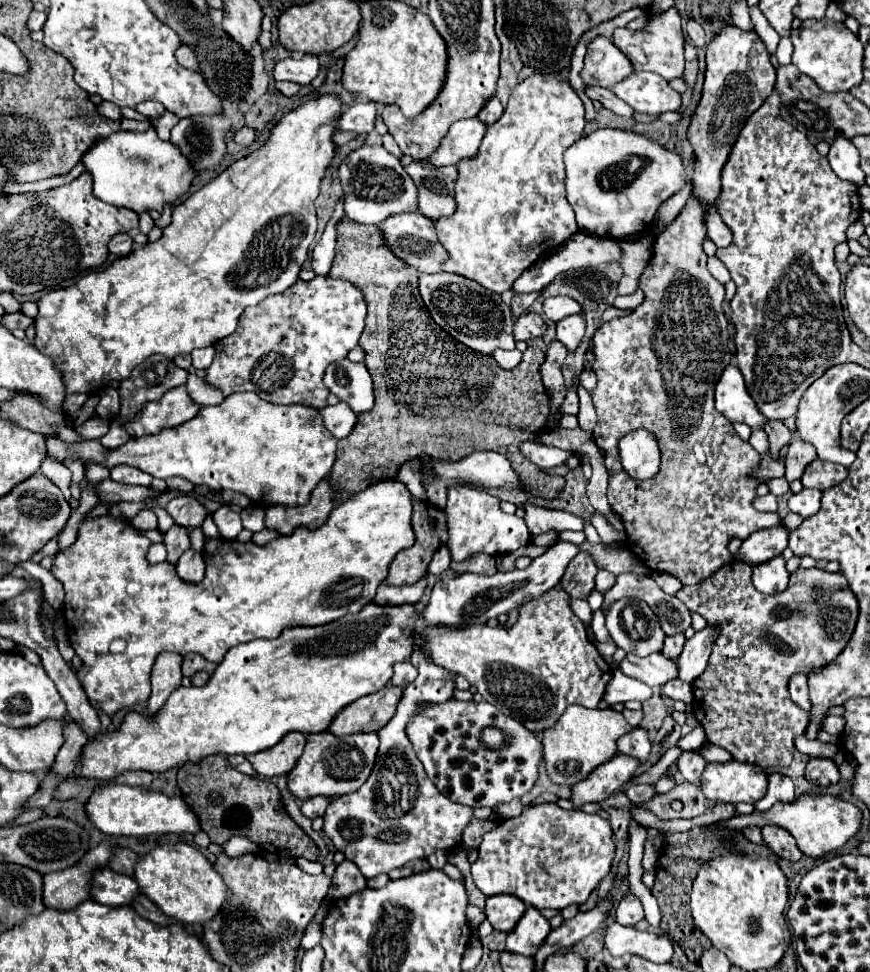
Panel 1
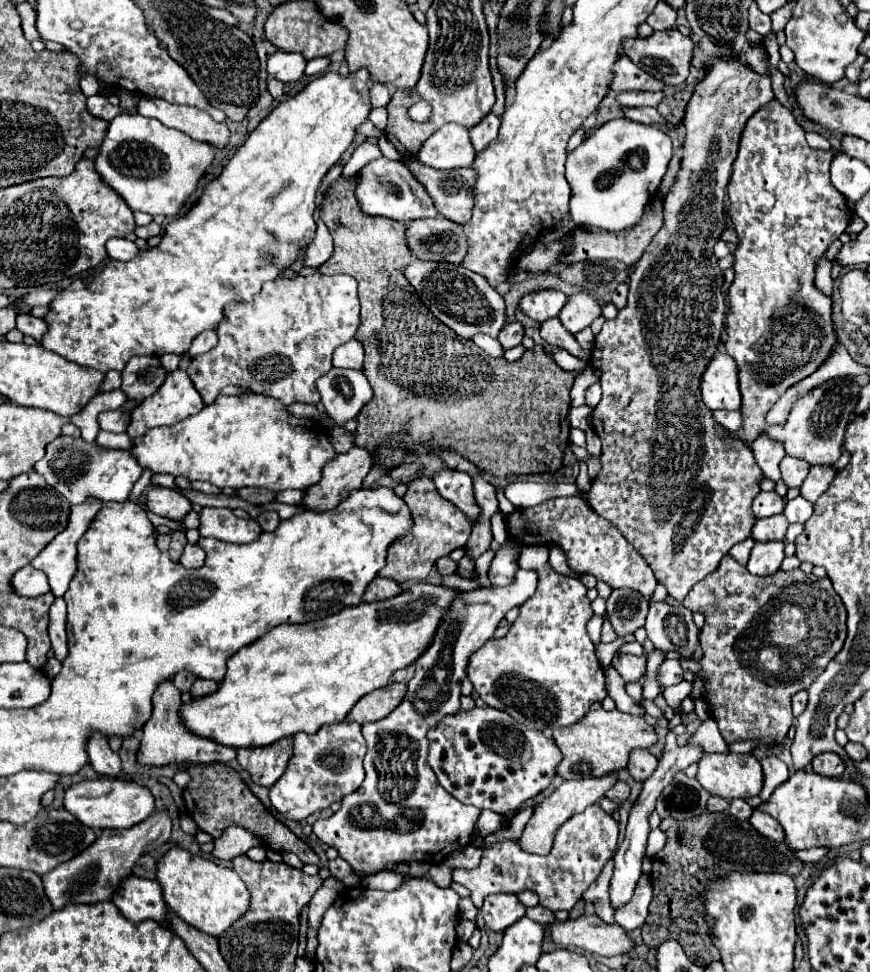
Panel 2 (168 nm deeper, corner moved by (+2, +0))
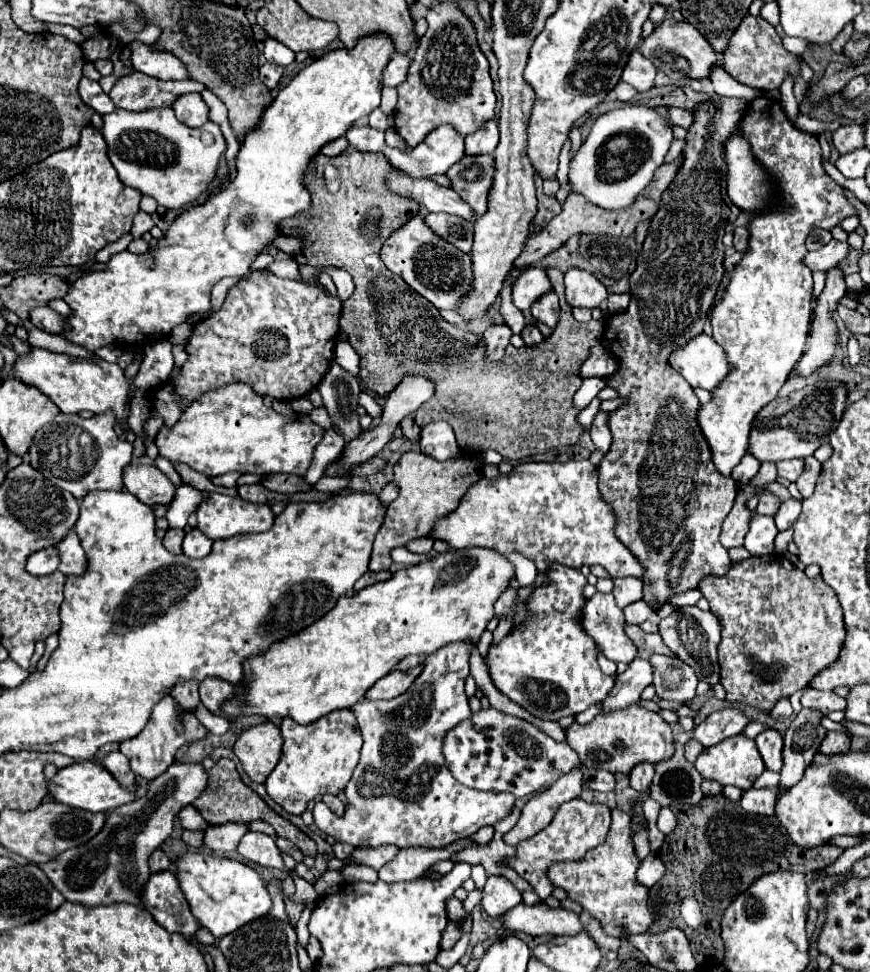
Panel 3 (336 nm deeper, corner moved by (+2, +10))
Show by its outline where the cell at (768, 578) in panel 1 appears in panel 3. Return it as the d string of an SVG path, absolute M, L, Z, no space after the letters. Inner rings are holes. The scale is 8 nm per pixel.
M755 514L743 546L749 550L751 556L771 556L771 554L775 554L777 534L779 534L779 530L777 530L773 518Z

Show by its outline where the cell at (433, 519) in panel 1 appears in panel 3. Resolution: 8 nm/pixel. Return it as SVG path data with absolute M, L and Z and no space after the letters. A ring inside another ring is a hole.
M465 450L465 454L457 462L437 462L421 452L405 452L401 460L395 464L395 478L393 478L393 482L399 486L399 498L393 500L387 508L385 522L375 538L369 570L377 572L389 568L393 562L391 560L393 548L407 546L409 542L419 538L429 538L435 530L437 520L455 512L461 498L481 478L481 474L483 464L479 454L469 454L469 450Z

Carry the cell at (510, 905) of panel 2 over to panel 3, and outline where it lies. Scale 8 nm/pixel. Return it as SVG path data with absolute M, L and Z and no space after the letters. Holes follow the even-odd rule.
M489 876L483 886L481 906L491 918L505 916L511 908L521 904L521 892L505 876Z

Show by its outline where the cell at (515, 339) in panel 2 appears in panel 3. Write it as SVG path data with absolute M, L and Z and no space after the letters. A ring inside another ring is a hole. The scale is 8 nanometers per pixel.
M507 324L489 326L483 334L483 340L487 344L487 358L489 360L503 358L503 350L509 346L511 336L513 336L513 330Z

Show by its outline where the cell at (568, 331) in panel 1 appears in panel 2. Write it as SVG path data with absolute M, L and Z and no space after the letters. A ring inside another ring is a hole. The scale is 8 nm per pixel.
M577 292L577 294L569 296L565 308L559 314L559 320L571 334L575 334L575 332L587 328L599 316L601 316L599 302L587 292Z

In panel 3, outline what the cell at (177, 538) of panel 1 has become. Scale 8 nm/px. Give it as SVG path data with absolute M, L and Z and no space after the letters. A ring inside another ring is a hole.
M169 528L165 538L163 538L163 546L171 552L171 554L181 554L181 542L183 542L185 532L179 528Z

